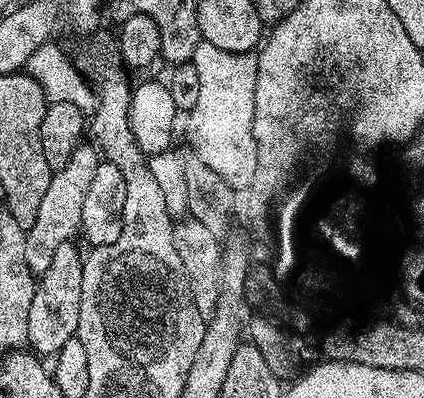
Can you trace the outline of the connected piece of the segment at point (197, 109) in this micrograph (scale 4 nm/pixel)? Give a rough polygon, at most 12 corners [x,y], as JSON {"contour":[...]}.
{"contour":[[199,41],[193,157],[235,188],[258,177],[258,55]]}

